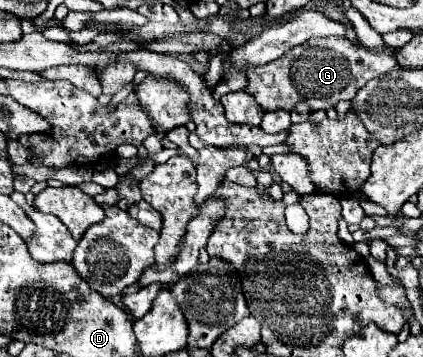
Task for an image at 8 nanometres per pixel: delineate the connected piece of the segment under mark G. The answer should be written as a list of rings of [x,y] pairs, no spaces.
[[[309,39],[305,45],[293,47],[289,55],[283,55],[265,67],[249,67],[247,93],[257,99],[265,111],[287,109],[291,111],[299,101],[305,101],[311,109],[329,109],[337,101],[353,99],[357,91],[373,77],[397,69],[397,61],[379,51],[353,49],[349,39]]]

